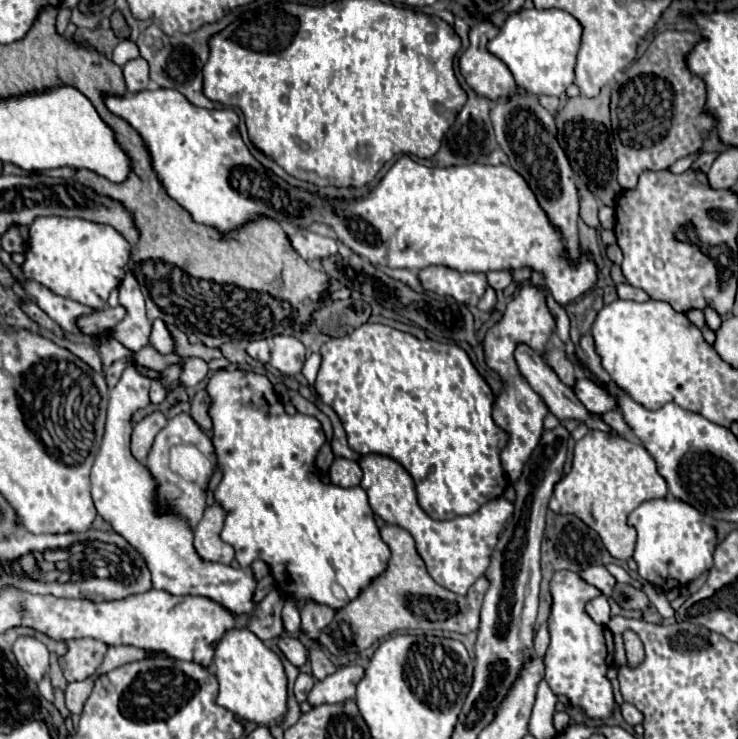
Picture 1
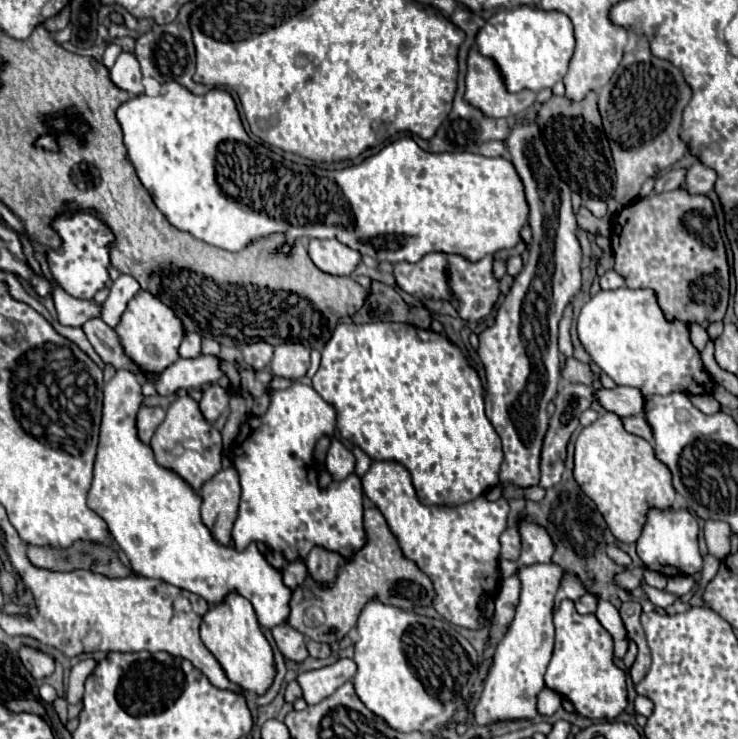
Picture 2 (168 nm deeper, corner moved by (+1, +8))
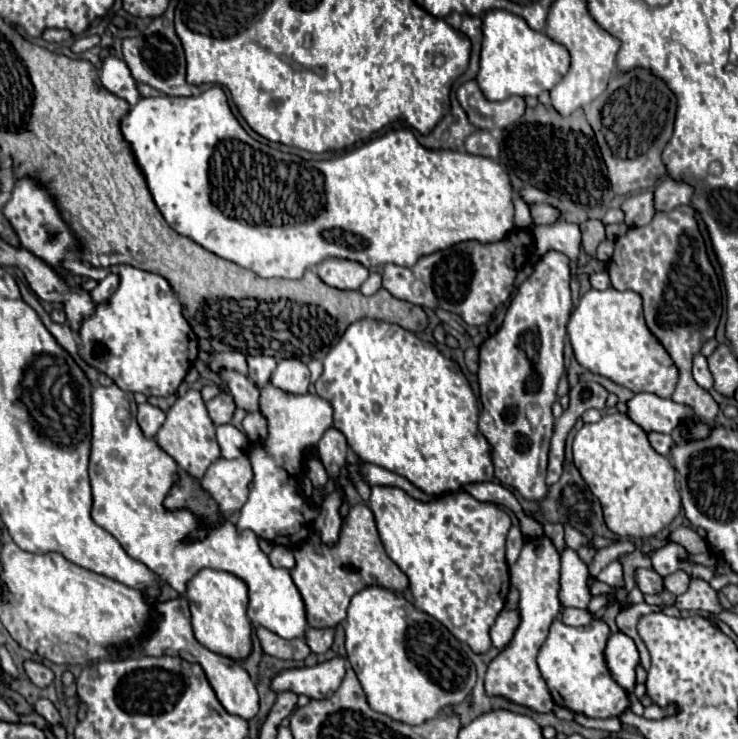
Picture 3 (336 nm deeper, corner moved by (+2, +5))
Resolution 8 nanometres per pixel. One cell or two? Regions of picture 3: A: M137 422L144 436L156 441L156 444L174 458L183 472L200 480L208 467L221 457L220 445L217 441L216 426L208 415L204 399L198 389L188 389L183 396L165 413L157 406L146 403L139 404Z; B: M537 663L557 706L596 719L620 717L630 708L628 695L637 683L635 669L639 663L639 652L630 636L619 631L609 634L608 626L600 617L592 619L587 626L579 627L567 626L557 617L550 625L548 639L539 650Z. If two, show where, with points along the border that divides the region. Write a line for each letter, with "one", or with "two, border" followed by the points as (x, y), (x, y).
A: two, border (166, 413), (163, 422), (152, 438)
B: two, border (610, 634), (605, 643), (603, 661), (607, 665), (611, 676), (628, 693)

